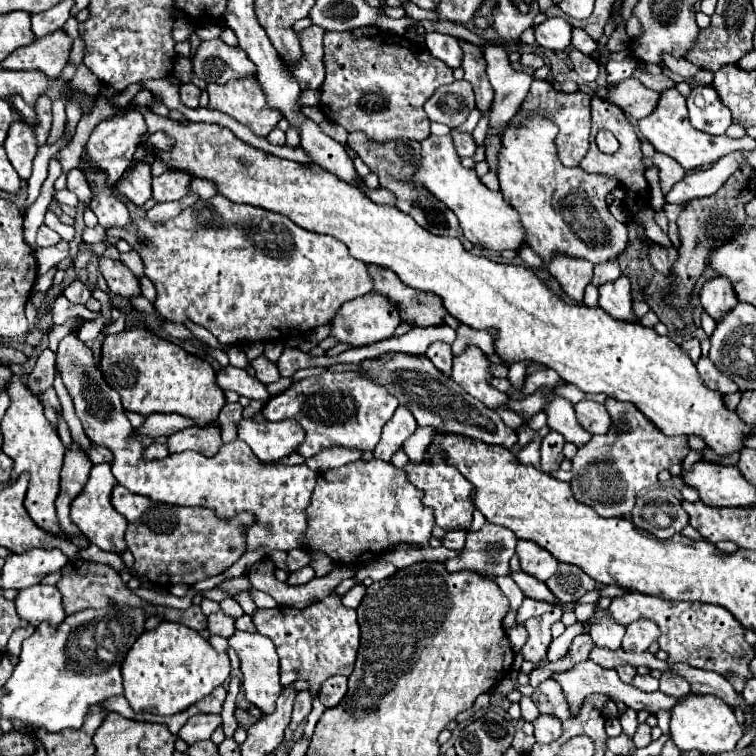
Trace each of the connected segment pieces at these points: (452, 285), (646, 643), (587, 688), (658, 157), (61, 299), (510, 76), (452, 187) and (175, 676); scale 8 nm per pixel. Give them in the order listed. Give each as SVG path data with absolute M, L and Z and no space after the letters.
M138 107L138 111L144 115L144 121L148 125L148 131L144 133L140 145L144 145L144 141L156 131L164 131L168 133L168 137L174 139L174 145L170 149L154 151L154 157L166 163L170 171L184 171L192 177L212 181L218 193L222 193L230 201L264 207L272 213L280 213L288 217L302 229L332 235L348 247L352 257L364 263L374 263L374 265L368 265L368 273L374 281L372 291L386 295L398 307L402 323L412 323L414 327L444 325L444 317L450 313L460 323L474 327L474 329L494 327L498 329L496 353L506 363L530 359L534 363L554 369L564 381L576 385L578 389L586 393L606 393L606 395L616 397L618 401L634 403L662 433L666 435L696 433L704 437L706 445L712 447L718 455L728 455L744 447L742 437L750 435L748 425L744 425L734 411L726 409L720 393L710 391L702 385L696 373L696 365L690 361L688 353L684 353L670 337L660 337L654 329L642 327L640 323L616 321L608 317L608 313L604 313L604 309L600 307L568 305L560 301L552 291L548 291L548 287L532 273L532 269L516 267L516 265L502 265L502 263L494 263L484 257L476 257L468 253L458 239L438 237L438 235L428 233L416 221L412 221L412 217L404 215L400 209L370 201L358 187L352 187L340 181L336 175L320 169L318 165L288 161L288 159L280 159L276 155L264 153L260 149L254 149L242 143L230 129L216 125L216 123L192 123L192 121L180 123L180 121L172 121L170 117L156 115L148 107Z
M644 619L644 621L634 621L632 625L626 627L626 635L622 641L622 649L624 651L632 651L632 653L642 653L650 647L650 643L654 643L660 635L660 629L656 623Z
M594 661L578 663L578 665L574 665L572 669L560 673L560 675L554 675L554 679L560 681L560 685L562 685L562 689L564 689L566 697L568 697L568 703L572 705L572 713L576 713L576 711L580 709L584 697L588 697L588 695L592 695L592 693L602 693L602 695L606 695L606 697L610 697L610 699L616 699L616 701L626 703L628 707L632 707L632 709L636 709L636 711L646 709L646 711L650 711L650 713L670 711L670 709L680 701L680 699L670 697L670 695L666 695L666 693L662 693L662 691L646 693L646 691L640 691L640 689L636 689L636 687L632 687L632 685L626 685L626 683L622 683L622 681L618 679L616 669L604 669L604 667L596 665Z
M654 153L654 157L650 161L644 159L644 165L650 165L650 163L654 163L656 167L660 167L660 183L662 183L664 195L672 189L672 185L676 181L680 181L684 177L684 169L672 157L666 157L662 153Z
M58 295L52 303L52 321L56 325L64 323L68 317L80 317L84 321L94 321L100 317L100 313L94 313L90 309L86 309L84 305L78 305L78 303L72 303L68 301L64 295Z
M486 45L484 53L486 53L486 65L488 65L488 79L494 87L494 103L490 113L488 135L496 135L496 127L508 125L508 121L520 109L530 89L532 75L524 71L514 71L508 63L508 55L504 47Z
M430 135L421 142L421 163L412 175L412 183L418 189L426 189L438 201L442 201L450 211L456 213L464 237L474 243L476 247L504 251L504 249L518 249L524 243L524 233L516 211L504 201L500 191L488 191L486 185L478 179L474 169L466 169L460 163L460 155L454 149L452 135Z
M162 621L156 629L144 631L130 647L122 665L124 697L134 713L178 715L220 687L230 677L230 669L228 655L216 653L198 631Z

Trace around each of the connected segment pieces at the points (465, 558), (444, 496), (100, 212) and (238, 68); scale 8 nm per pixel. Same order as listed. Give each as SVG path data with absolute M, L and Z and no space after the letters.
M484 523L476 533L468 533L464 549L446 561L448 571L474 571L488 579L506 577L510 573L510 559L516 553L516 535L506 527Z
M436 455L436 459L432 461L424 461L422 465L406 465L406 473L408 479L424 491L424 503L428 507L434 509L436 513L436 525L440 525L442 529L468 529L470 521L472 521L472 513L474 513L474 505L470 501L472 497L472 485L468 485L468 481L460 475L458 469L452 469L444 463L442 455Z
M82 163L80 167L94 191L94 201L90 203L94 215L98 217L98 223L104 227L104 229L126 229L132 219L130 219L130 213L126 209L126 205L116 199L112 195L112 191L104 185L104 175L94 169L92 165L88 163Z
M220 39L202 41L196 55L192 57L194 73L206 83L228 83L236 77L248 77L256 73L252 61L240 47L228 47Z

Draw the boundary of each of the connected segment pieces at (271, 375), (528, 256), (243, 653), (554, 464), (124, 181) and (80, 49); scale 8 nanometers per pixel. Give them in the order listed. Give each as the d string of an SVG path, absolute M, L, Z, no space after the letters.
M260 355L258 359L254 359L254 361L250 361L250 363L252 363L254 371L256 371L256 377L258 377L264 385L274 383L274 381L278 381L278 379L280 379L280 371L278 371L276 363L268 361L266 357L262 357L262 355Z
M523 244L517 251L522 260L531 268L540 268L542 265L542 259L528 247Z
M234 631L232 637L228 637L228 645L236 651L240 659L240 671L242 671L242 689L250 703L260 707L264 713L272 713L276 703L276 689L282 689L280 677L278 677L278 655L272 645L272 641L260 633L246 633L246 631Z
M552 431L542 439L542 471L544 473L552 473L560 469L560 463L564 461L562 455L562 445L564 445L564 437L560 437L560 433Z
M136 161L136 165L124 171L124 175L116 181L114 187L120 195L130 199L134 205L142 207L152 197L150 181L150 165L144 161Z
M78 35L76 40L73 41L72 49L70 52L69 62L74 63L76 67L82 63L84 56L84 39Z

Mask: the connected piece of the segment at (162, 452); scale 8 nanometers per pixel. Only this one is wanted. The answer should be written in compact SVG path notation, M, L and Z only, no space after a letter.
M152 443L150 447L144 449L144 461L154 461L154 459L164 459L168 457L168 449L164 443Z

